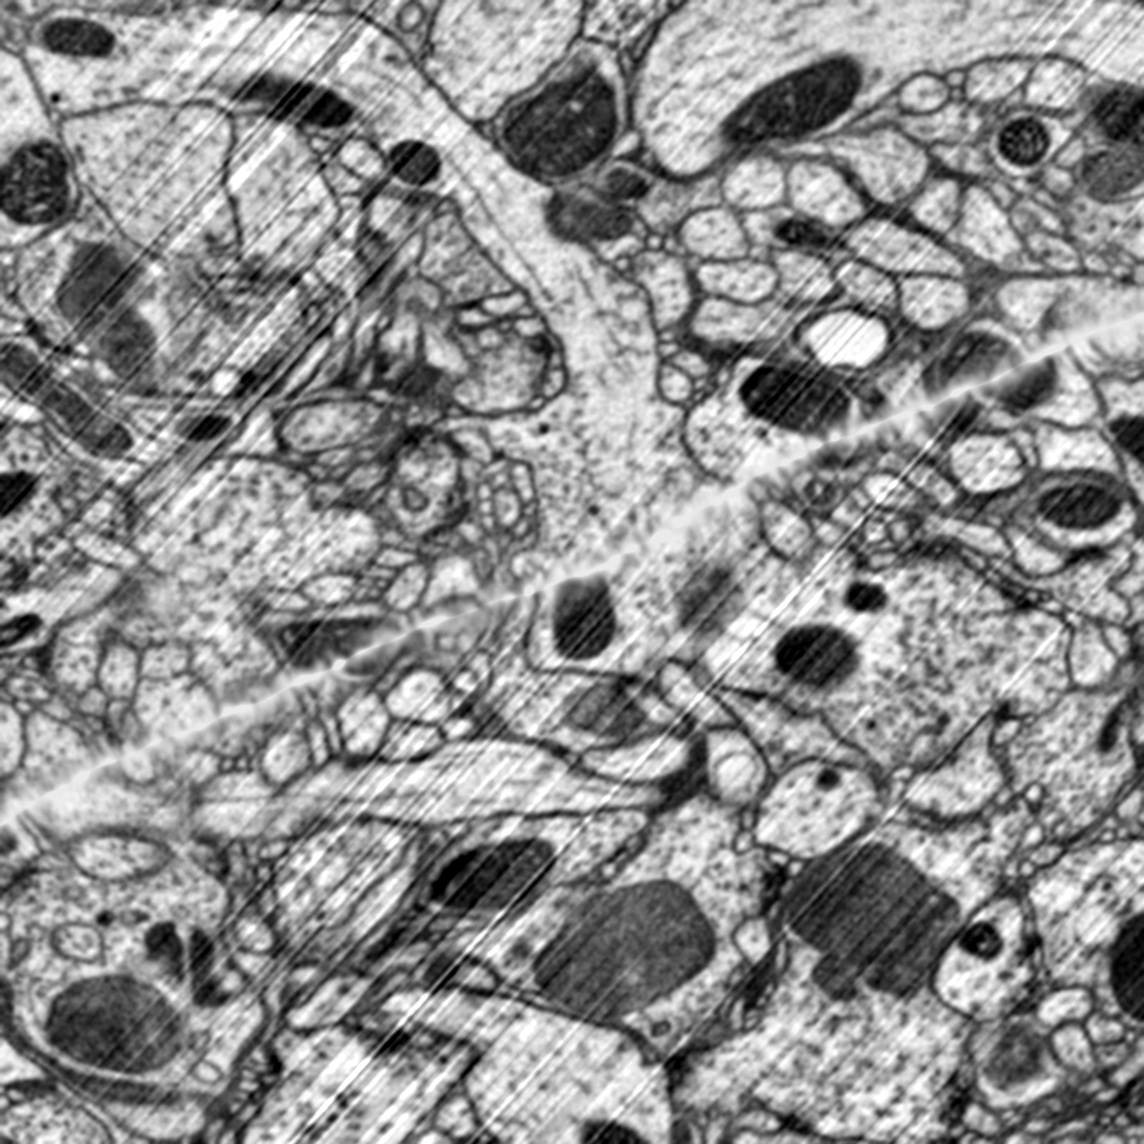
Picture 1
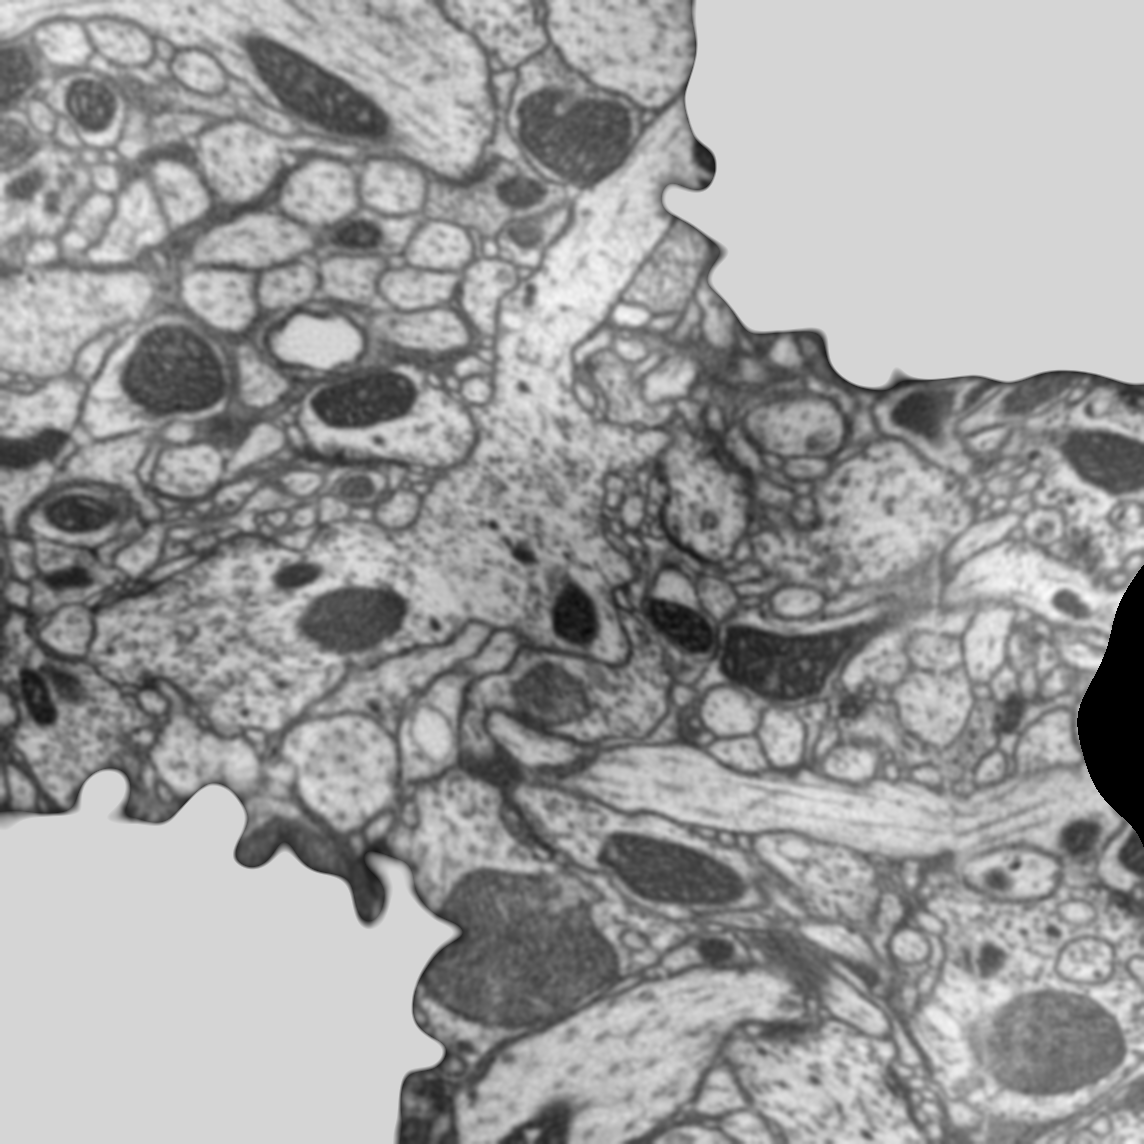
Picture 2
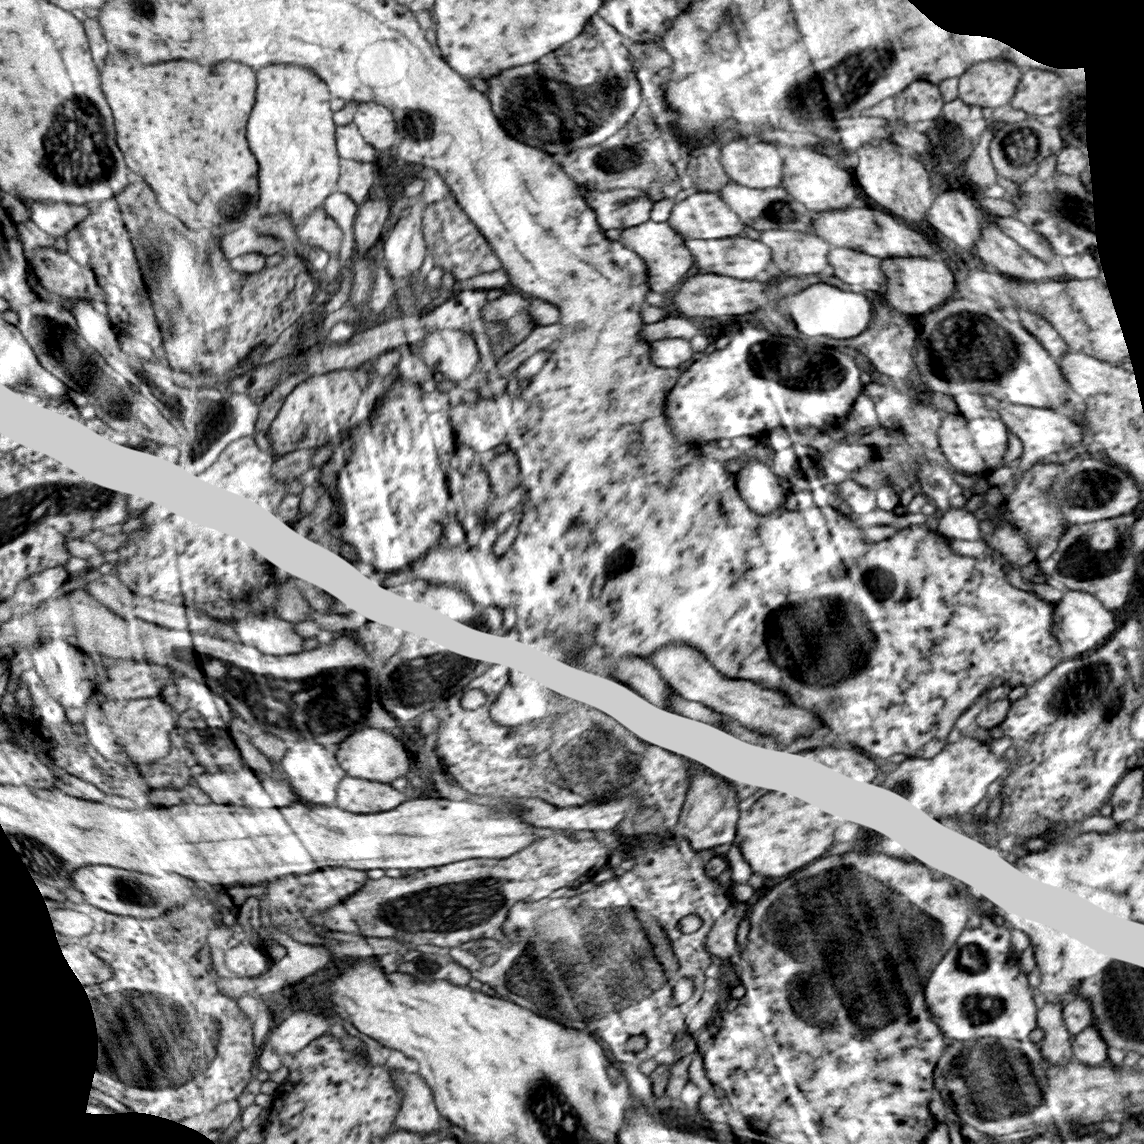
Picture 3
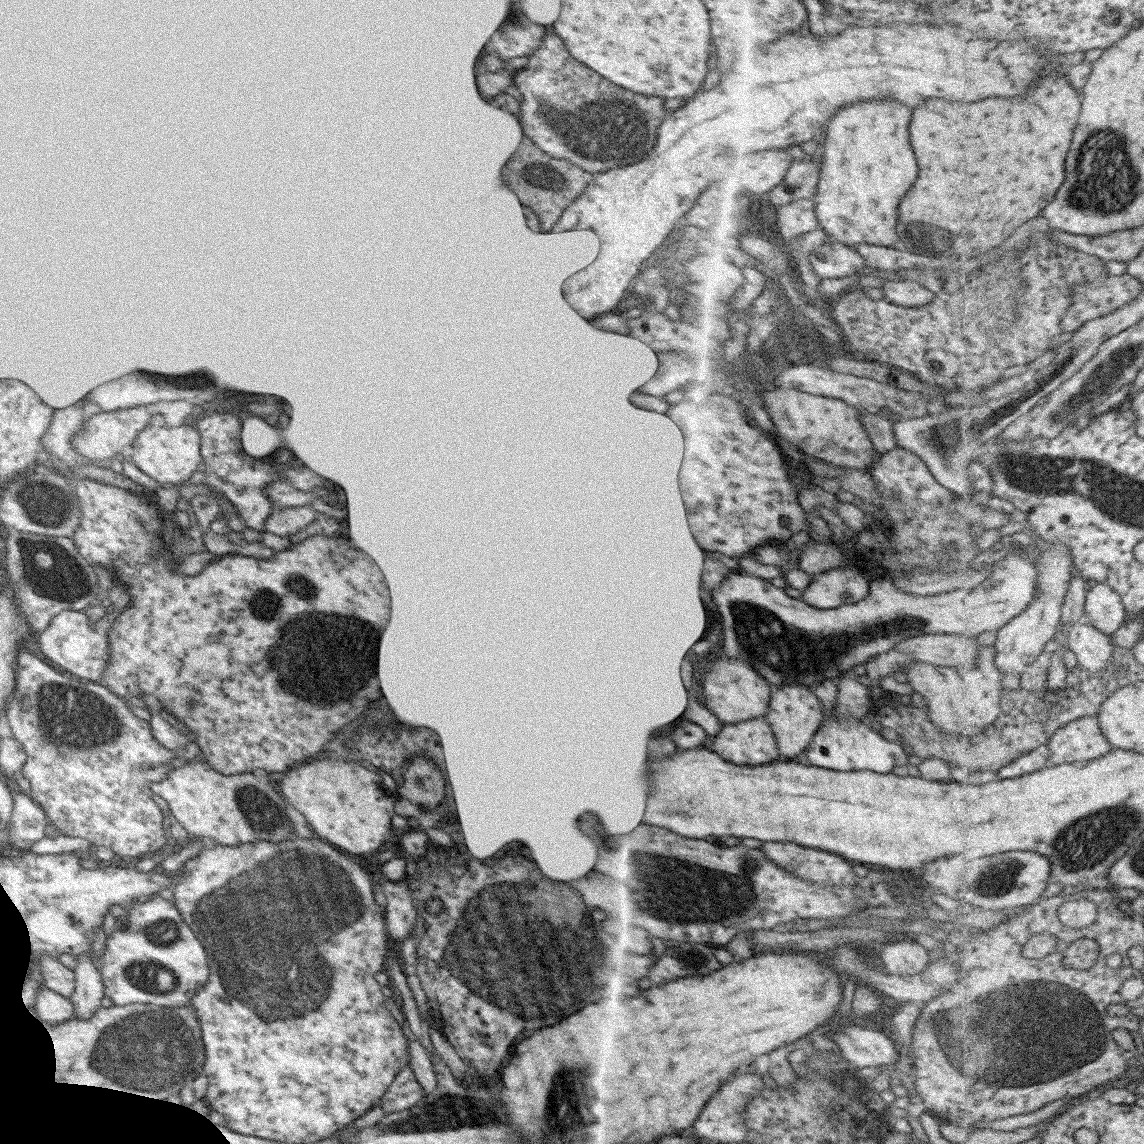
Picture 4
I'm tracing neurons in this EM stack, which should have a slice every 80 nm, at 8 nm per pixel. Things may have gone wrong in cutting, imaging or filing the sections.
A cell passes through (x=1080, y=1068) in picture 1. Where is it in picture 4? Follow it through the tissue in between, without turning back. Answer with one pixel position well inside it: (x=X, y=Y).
(x=87, y=997)

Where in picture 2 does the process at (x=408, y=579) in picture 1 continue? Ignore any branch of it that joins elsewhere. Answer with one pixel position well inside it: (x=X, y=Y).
(x=717, y=598)

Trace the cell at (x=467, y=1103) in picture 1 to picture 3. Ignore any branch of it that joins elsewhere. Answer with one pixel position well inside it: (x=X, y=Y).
(x=419, y=1112)

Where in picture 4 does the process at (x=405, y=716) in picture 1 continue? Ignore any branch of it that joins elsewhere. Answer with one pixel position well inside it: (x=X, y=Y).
(x=733, y=692)

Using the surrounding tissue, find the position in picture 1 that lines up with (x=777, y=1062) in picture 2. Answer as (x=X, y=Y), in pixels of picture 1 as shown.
(x=395, y=1080)

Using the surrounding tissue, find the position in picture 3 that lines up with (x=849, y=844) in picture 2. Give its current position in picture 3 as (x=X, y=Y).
(x=273, y=870)

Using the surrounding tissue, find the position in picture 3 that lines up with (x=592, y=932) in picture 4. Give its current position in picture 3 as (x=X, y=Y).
(x=529, y=950)

